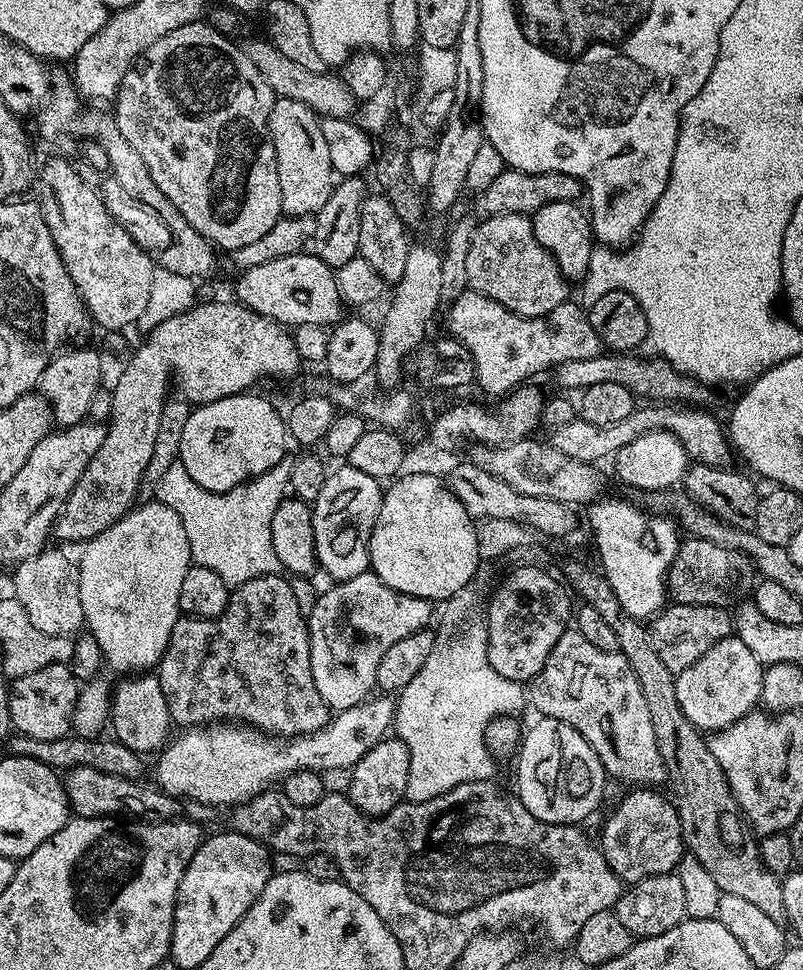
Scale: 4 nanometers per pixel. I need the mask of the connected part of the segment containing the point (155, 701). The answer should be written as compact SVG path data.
M128 674L117 688L110 692L111 735L122 746L147 754L159 753L169 743L168 731L174 728L170 718L170 706L166 706L166 694L162 694L160 677L156 674Z

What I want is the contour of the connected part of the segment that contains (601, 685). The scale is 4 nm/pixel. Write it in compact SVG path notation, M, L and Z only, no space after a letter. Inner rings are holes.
M564 632L554 642L546 666L530 681L530 704L540 711L541 717L549 716L566 722L566 726L574 726L590 742L590 750L598 754L611 779L613 776L632 784L628 786L660 786L656 784L667 781L668 772L658 754L642 686L638 686L638 678L634 678L634 670L630 670L630 662L626 662L621 652L598 650L580 632Z

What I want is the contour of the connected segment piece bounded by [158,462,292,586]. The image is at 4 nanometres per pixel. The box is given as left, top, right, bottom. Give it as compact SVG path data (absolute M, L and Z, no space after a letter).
M281 462L229 492L211 492L198 486L194 478L186 474L186 466L176 463L166 470L166 474L162 474L158 500L182 518L193 564L214 570L214 574L218 574L218 578L229 586L245 584L259 576L281 571L278 554L274 554L274 546L270 542L270 521L274 518L274 510L278 510L286 498L291 473L292 464Z

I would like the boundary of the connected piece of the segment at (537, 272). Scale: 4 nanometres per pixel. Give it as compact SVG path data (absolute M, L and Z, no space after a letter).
M498 214L494 218L481 219L477 223L474 242L470 242L470 250L466 254L466 278L471 291L481 292L486 298L506 306L506 310L519 316L545 316L550 314L550 310L555 310L570 300L570 281L562 274L558 262L554 262L546 246L542 246L542 242L534 238L531 219L522 214Z

